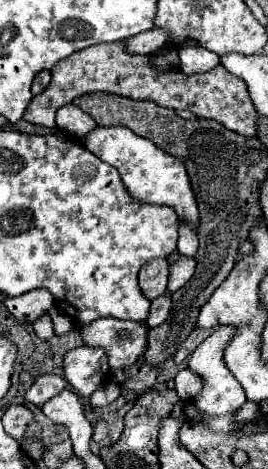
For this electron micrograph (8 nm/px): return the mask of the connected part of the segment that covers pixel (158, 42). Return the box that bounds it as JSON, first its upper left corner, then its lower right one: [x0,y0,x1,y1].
[125,31,167,55]

